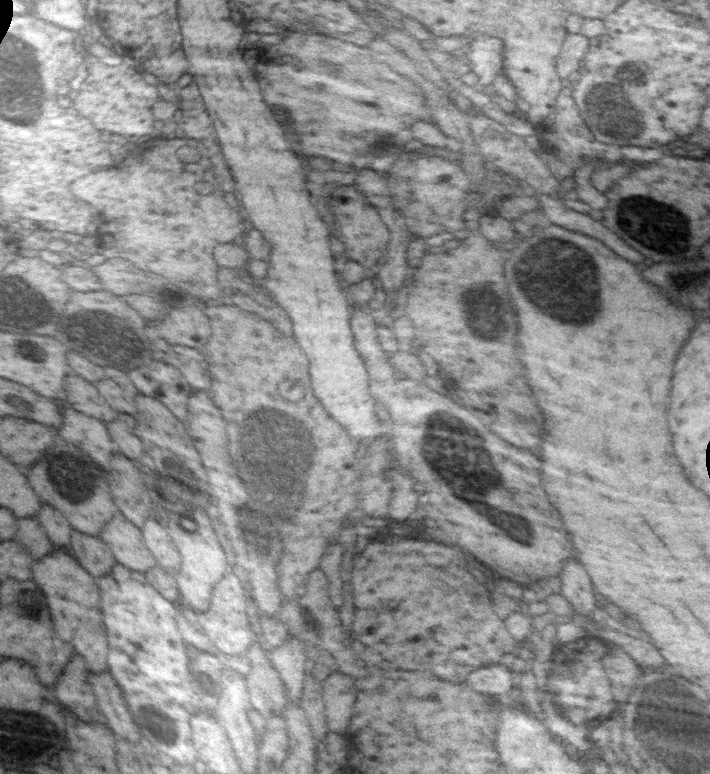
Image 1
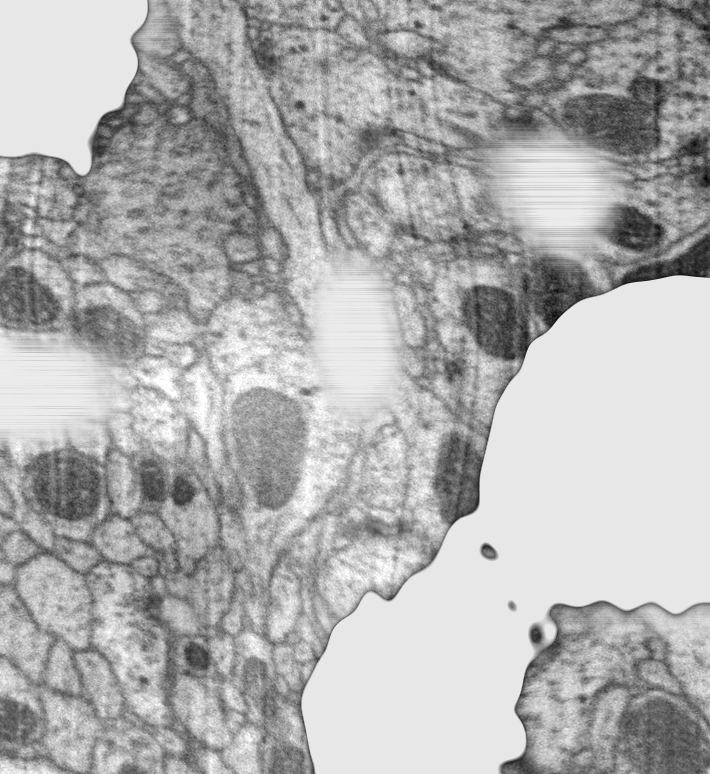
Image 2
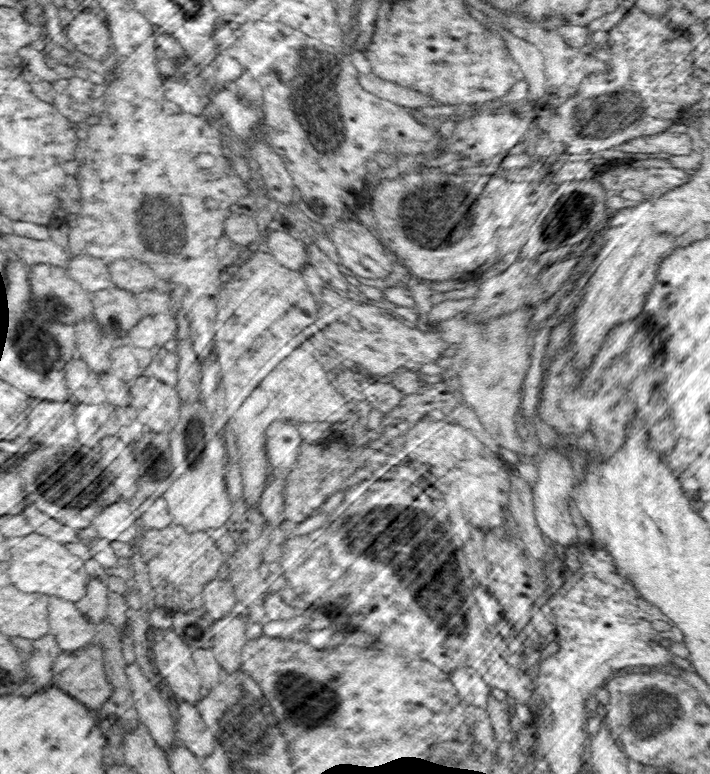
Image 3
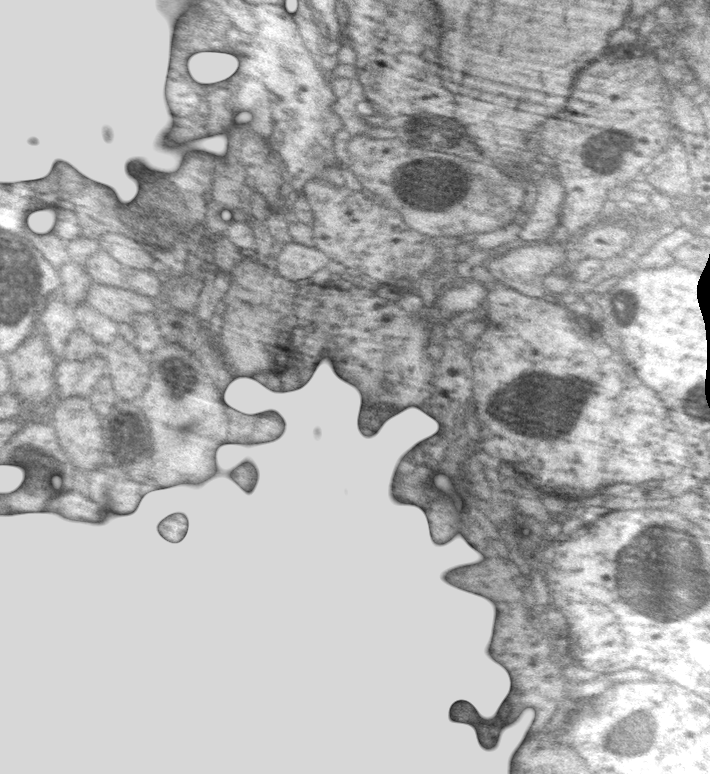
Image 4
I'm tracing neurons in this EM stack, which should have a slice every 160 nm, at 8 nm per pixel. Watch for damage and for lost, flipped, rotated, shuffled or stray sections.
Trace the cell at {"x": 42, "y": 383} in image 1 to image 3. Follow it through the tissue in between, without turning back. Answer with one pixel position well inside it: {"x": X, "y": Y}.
{"x": 22, "y": 348}

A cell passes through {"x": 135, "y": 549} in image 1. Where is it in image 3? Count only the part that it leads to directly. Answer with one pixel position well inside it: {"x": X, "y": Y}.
{"x": 116, "y": 524}

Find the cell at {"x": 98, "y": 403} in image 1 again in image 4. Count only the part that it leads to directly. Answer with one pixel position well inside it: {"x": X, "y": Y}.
{"x": 59, "y": 320}

